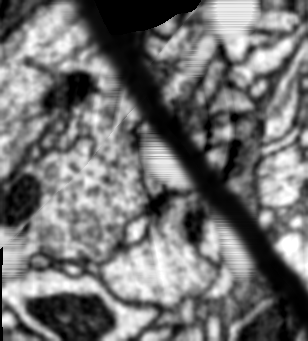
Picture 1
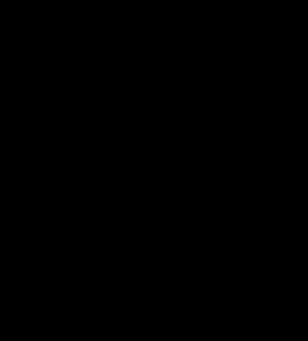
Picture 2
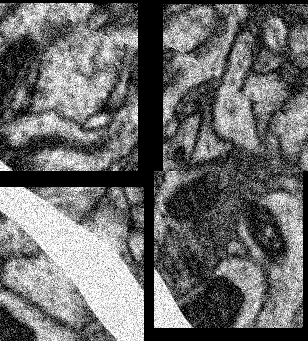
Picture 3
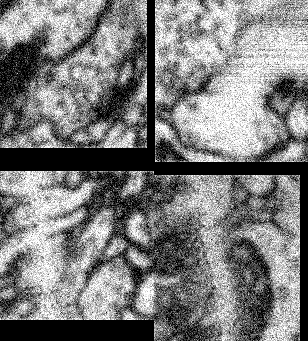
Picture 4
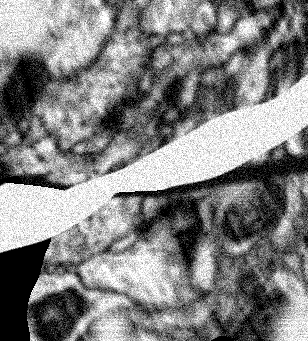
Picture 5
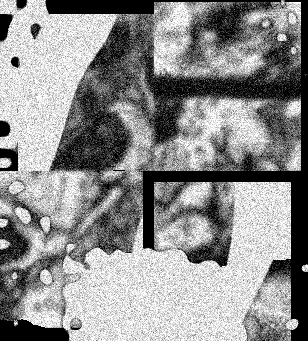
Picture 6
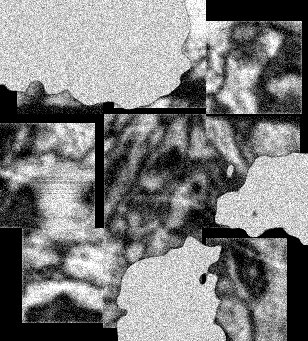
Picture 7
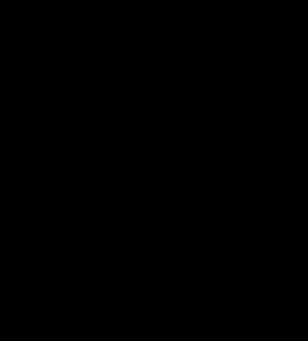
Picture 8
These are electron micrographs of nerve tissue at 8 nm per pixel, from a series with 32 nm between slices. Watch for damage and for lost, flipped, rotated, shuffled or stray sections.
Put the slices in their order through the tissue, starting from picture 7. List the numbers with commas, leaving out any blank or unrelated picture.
7, 3, 6, 4, 5, 1

